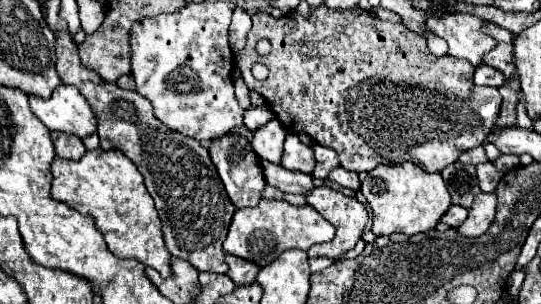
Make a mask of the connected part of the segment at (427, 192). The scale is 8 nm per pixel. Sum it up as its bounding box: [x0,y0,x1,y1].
[361,162,451,236]

